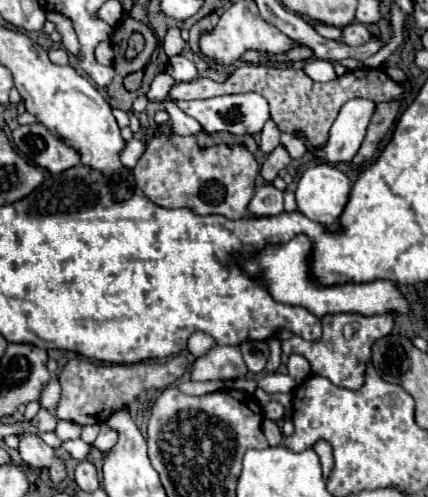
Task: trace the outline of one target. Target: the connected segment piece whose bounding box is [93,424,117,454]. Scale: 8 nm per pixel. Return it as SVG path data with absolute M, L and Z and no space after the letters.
M101 424L101 432L99 432L97 440L93 442L93 446L103 454L103 452L109 452L115 446L115 440L117 440L115 432L111 432L111 428L107 428L105 424Z

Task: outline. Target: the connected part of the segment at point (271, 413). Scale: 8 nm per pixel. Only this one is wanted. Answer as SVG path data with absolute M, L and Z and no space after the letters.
M269 400L269 402L263 406L263 412L265 412L265 418L269 418L269 420L279 420L279 418L283 418L285 408L283 408L283 404L277 402L277 400Z

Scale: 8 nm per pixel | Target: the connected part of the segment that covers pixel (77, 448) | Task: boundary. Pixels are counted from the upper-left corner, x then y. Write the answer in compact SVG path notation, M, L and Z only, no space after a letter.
M77 438L77 440L67 440L67 442L63 442L61 448L67 450L67 452L69 452L71 456L75 456L77 460L83 460L83 458L89 454L91 444L85 444L81 438Z

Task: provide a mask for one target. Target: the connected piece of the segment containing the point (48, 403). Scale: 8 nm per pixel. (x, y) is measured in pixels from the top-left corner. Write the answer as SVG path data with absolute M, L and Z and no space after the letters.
M53 376L53 378L49 380L49 384L45 386L45 390L43 390L39 404L41 404L45 410L49 410L51 414L55 414L55 406L57 406L57 402L59 402L59 394L61 394L59 382L57 382L57 378Z

